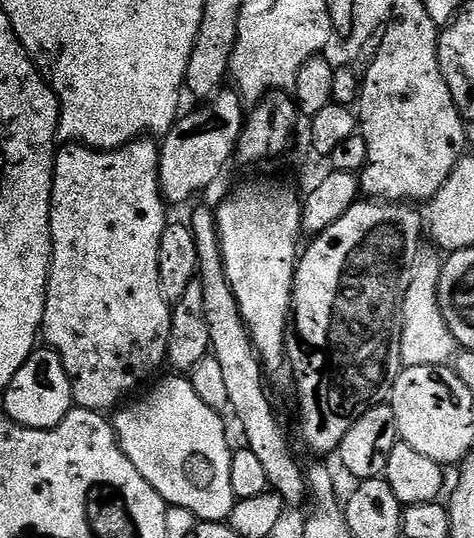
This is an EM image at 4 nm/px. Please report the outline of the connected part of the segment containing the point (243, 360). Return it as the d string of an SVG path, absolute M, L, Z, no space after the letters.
M201 207L191 218L195 249L199 249L199 282L203 289L203 313L207 313L207 329L211 333L209 350L219 361L227 380L227 397L232 414L243 421L250 445L248 451L255 453L267 472L270 488L285 501L286 508L300 508L307 499L307 479L303 467L297 464L295 456L289 452L289 439L273 412L273 403L265 392L266 372L260 354L253 345L243 313L239 313L239 301L227 281L227 273L221 256L221 239L217 235L217 217L212 210Z

